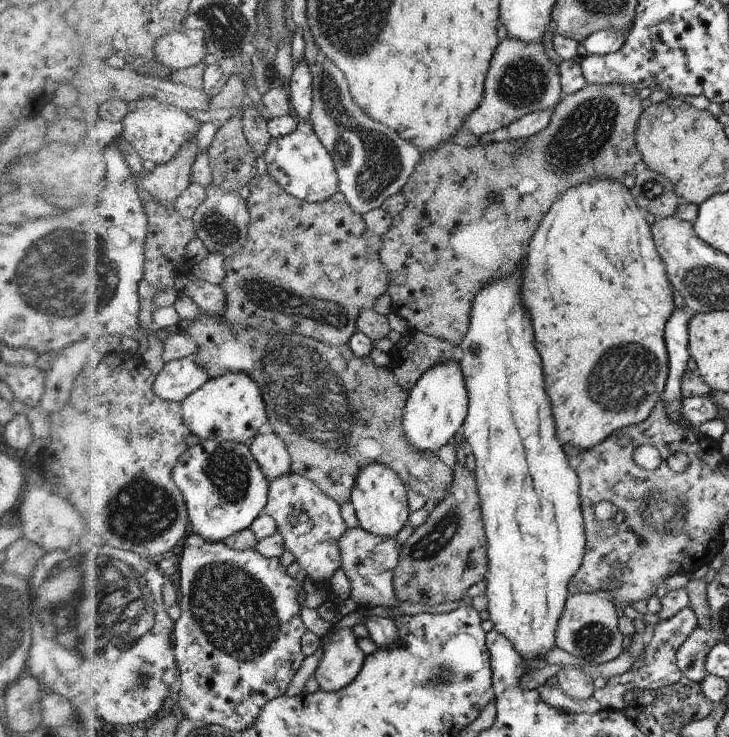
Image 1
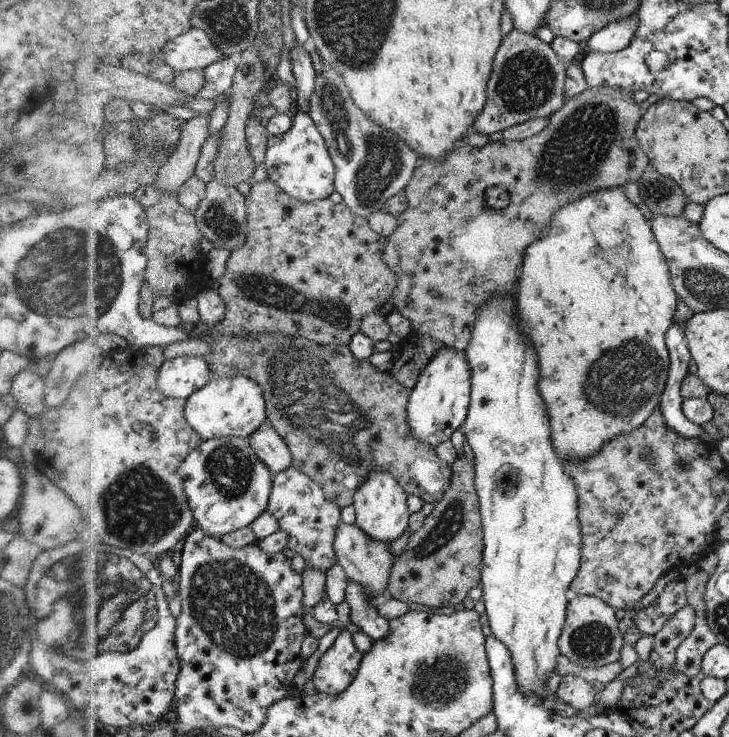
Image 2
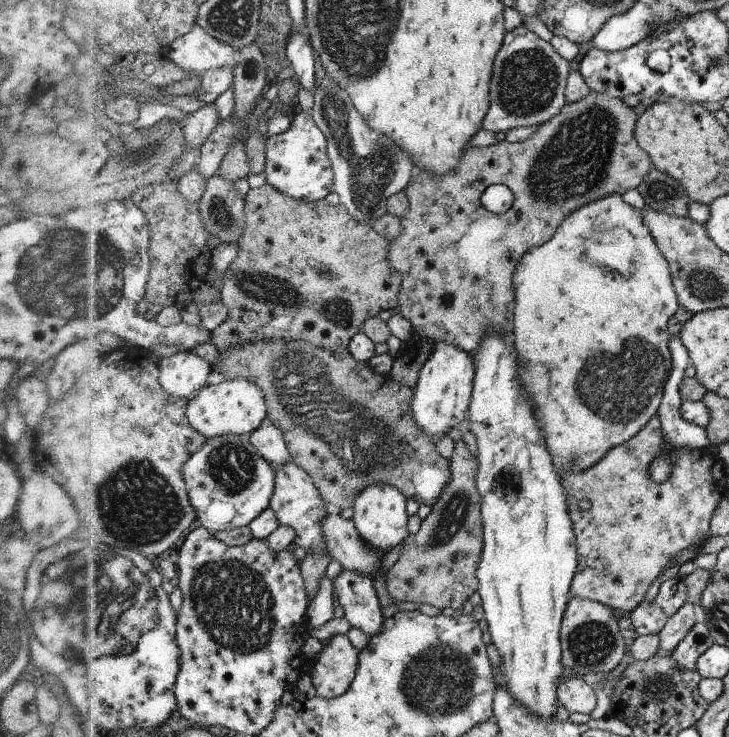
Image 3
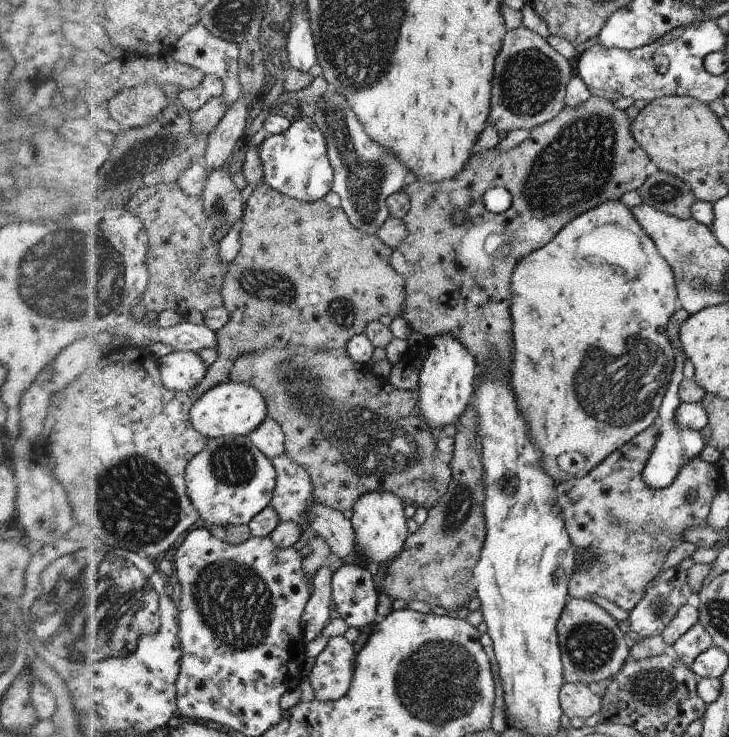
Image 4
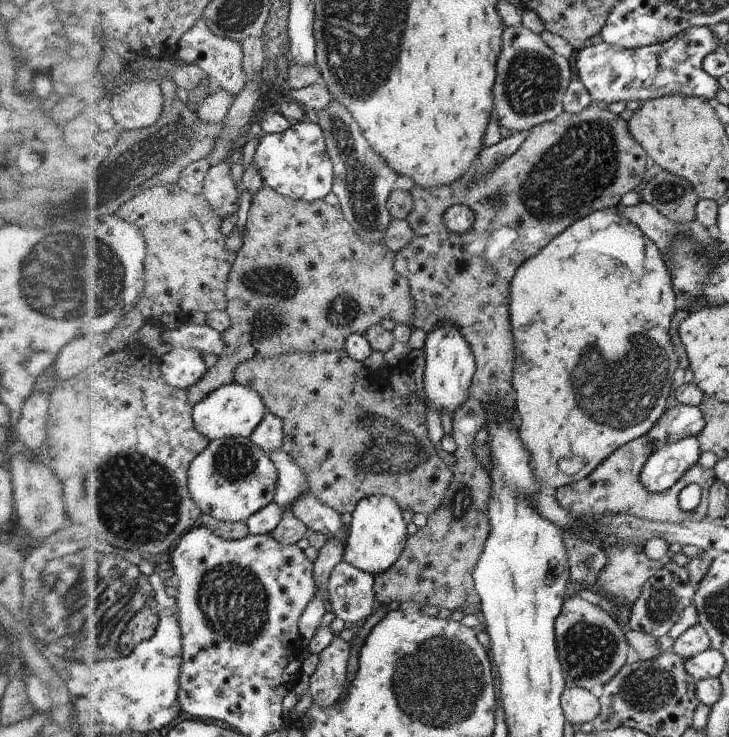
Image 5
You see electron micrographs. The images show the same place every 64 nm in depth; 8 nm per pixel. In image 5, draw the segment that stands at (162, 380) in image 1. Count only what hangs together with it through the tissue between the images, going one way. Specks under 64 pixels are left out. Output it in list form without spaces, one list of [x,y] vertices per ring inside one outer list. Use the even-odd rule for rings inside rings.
[[[174,348],[162,358],[162,372],[176,388],[190,391],[209,371],[205,354],[196,348]]]

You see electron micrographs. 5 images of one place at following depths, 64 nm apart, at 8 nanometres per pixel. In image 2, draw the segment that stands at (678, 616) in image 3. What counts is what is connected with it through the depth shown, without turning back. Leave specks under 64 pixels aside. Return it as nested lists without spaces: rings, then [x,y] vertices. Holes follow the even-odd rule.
[[[690,605],[675,612],[654,635],[654,646],[650,652],[650,662],[658,672],[670,672],[675,668],[675,652],[683,640],[688,638],[696,625],[695,610]]]

